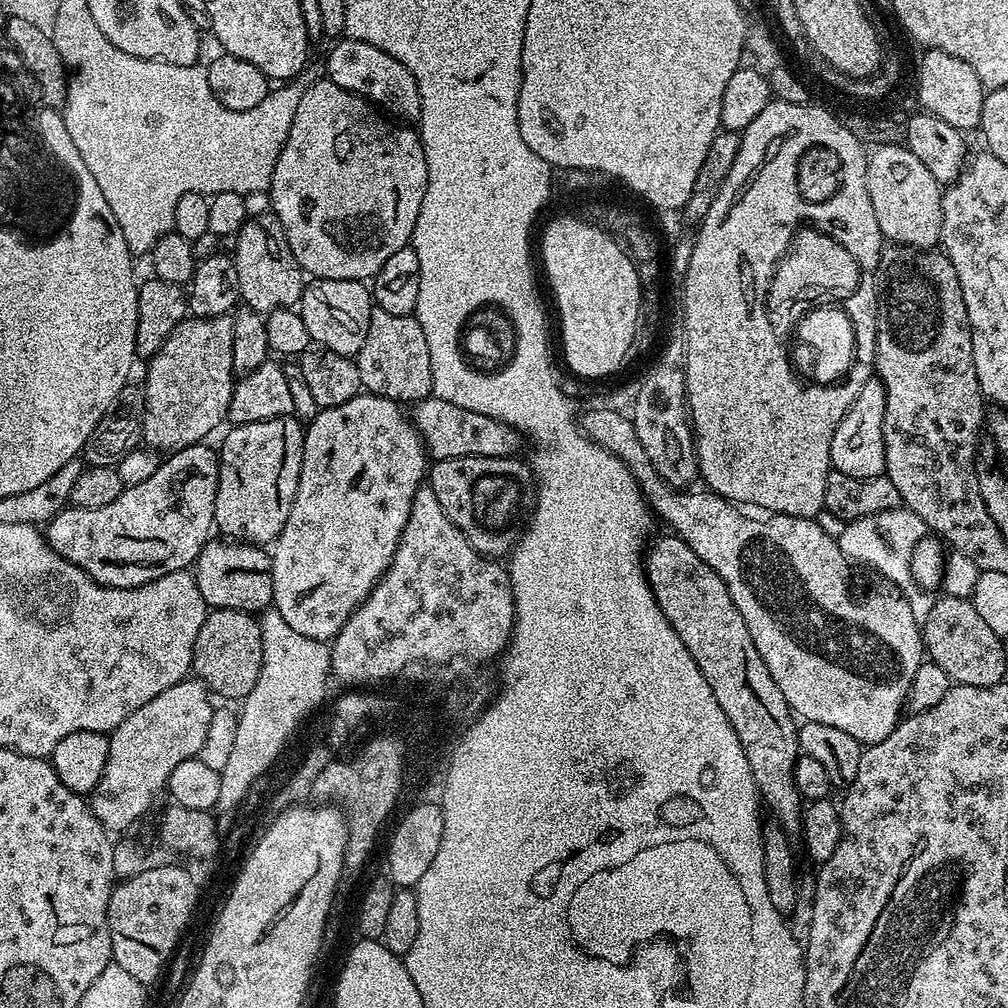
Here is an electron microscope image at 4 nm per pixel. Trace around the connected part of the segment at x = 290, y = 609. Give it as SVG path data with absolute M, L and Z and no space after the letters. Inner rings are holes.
M361 394L350 398L350 402L342 402L342 406L330 406L329 408L321 408L317 411L314 419L307 421L304 428L304 453L302 454L302 466L300 467L300 481L298 482L298 490L296 491L296 497L294 498L294 506L290 510L290 518L286 518L286 526L282 526L279 538L274 541L270 548L270 555L272 558L272 581L274 582L274 594L272 595L272 603L274 608L279 614L282 614L291 628L298 630L299 633L304 634L307 638L331 642L336 639L336 635L342 630L342 626L350 618L350 614L356 611L356 607L372 593L372 588L383 576L385 570L392 565L392 559L396 553L396 547L398 542L402 538L402 530L406 526L406 522L410 518L410 506L414 502L414 494L425 483L426 477L430 471L430 457L428 449L424 447L424 439L420 437L420 431L416 428L412 422L412 417L397 401L390 398L382 398L381 396L374 396L371 394Z

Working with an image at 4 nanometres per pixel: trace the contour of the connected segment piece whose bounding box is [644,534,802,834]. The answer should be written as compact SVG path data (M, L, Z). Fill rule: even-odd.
M675 534L667 535L661 540L653 539L644 558L648 584L652 587L654 598L662 614L666 614L670 626L674 626L678 638L682 638L690 650L694 662L698 662L698 670L702 670L706 682L710 682L710 690L714 690L718 706L722 706L726 718L730 718L730 726L734 726L734 734L738 734L742 742L742 754L746 754L746 762L750 762L761 801L772 807L773 814L777 816L773 817L785 832L799 833L802 797L798 786L794 786L794 766L802 753L797 717L786 698L782 698L778 682L770 678L770 670L766 670L766 662L762 662L762 654L758 654L758 646L754 646L754 638L750 638L750 630L746 630L746 622L742 622L742 614L738 614L738 606L734 606L730 590L726 590L726 582L722 582L722 578L714 574L714 570L710 570L710 566L706 566L694 550L690 550L686 541Z

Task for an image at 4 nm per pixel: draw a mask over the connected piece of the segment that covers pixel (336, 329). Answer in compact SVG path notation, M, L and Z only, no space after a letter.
M313 279L300 296L298 311L313 345L354 358L362 350L362 342L366 342L373 307L372 293L365 281Z

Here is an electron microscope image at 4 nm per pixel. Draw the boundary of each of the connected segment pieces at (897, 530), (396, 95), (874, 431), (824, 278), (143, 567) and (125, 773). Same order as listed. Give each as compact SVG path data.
M903 506L894 510L882 510L878 514L845 523L838 538L840 554L845 561L853 560L856 564L873 568L878 575L893 580L897 589L904 590L904 587L912 584L910 558L914 554L914 546L919 540L925 539L929 532L930 529L924 525L922 518L918 518L918 514L914 514L914 510Z
M340 38L333 44L336 45L328 52L326 76L334 82L334 86L342 86L342 90L358 94L397 121L419 121L422 98L418 82L414 82L414 74L410 74L410 70L406 70L398 58L390 58L386 50L378 50L378 46L370 46L370 42L358 42L354 38Z
M878 378L868 380L866 386L858 390L858 398L854 398L842 422L838 422L838 430L834 430L834 438L830 442L830 458L835 471L850 474L850 478L885 475L884 393L884 384Z
M804 234L794 252L786 258L782 264L778 278L774 282L774 290L768 291L768 302L774 305L784 304L788 298L800 294L804 286L808 288L864 288L864 284L876 284L876 271L863 265L855 252L848 248L844 242L832 244L826 238L820 238L816 234Z
M201 442L199 444L191 444L185 448L179 448L176 452L171 453L167 458L161 459L158 470L154 470L154 474L150 474L150 478L146 478L146 482L142 482L138 486L130 486L125 488L122 494L118 494L118 498L114 498L114 502L110 502L110 506L98 506L98 510L86 510L85 508L66 507L56 515L53 520L48 521L46 525L46 539L48 545L58 554L62 554L62 558L66 558L72 564L79 564L80 569L90 578L94 578L94 582L105 584L108 588L137 588L151 580L162 578L171 572L182 572L191 569L195 565L198 554L207 545L209 540L214 536L214 510L216 509L216 495L218 494L218 474L220 473L220 457L215 447L211 448L211 443Z
M195 678L178 681L170 690L162 690L158 698L150 698L146 706L138 706L108 736L108 761L98 786L90 793L94 818L109 833L117 834L148 812L159 792L165 791L174 766L183 760L197 759L212 725L213 697L208 687Z

